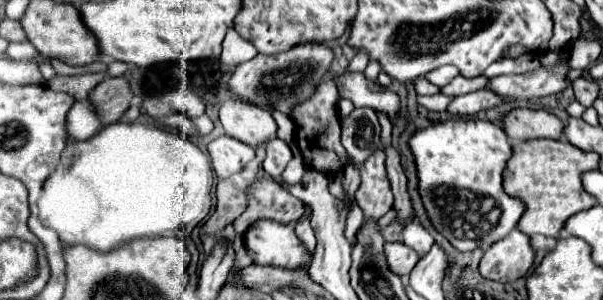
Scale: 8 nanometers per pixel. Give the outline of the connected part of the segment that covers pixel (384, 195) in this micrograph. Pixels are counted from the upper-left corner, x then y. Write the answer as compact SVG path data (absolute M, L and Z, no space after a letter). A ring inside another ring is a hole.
M377 149L373 157L369 157L365 163L355 167L361 171L361 179L363 179L357 191L357 205L361 207L365 217L379 219L393 205L393 193L385 173L385 153Z

